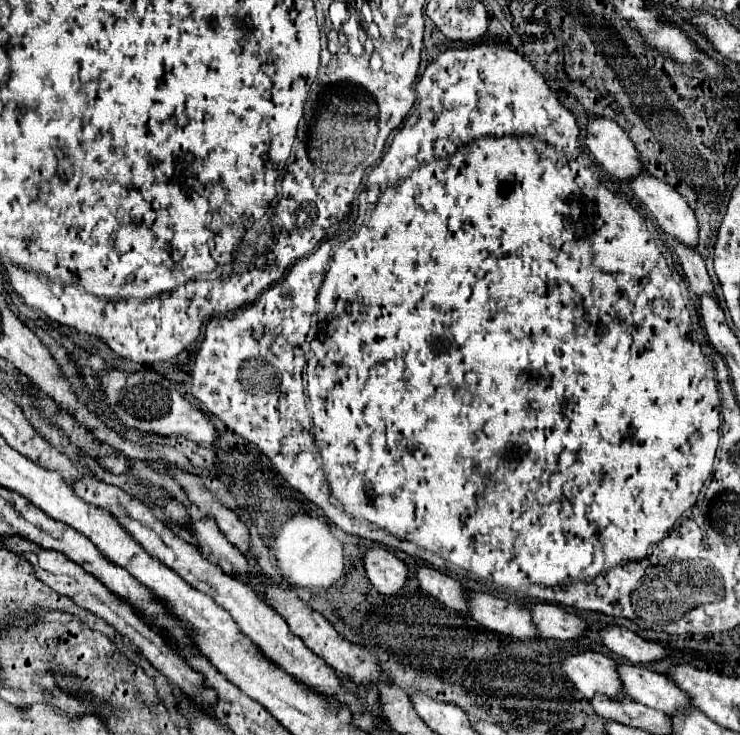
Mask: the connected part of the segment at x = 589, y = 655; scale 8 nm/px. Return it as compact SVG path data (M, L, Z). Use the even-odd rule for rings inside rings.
M597 651L569 655L561 661L561 669L585 699L591 699L595 693L605 693L609 697L625 695L615 673L615 661Z

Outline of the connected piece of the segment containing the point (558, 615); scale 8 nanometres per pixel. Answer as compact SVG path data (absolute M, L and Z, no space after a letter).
M529 603L527 605L533 625L541 637L553 639L577 639L587 629L587 625L577 617L567 613L563 607L553 603Z

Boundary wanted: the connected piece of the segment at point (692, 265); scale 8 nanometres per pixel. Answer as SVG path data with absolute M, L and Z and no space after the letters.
M665 235L665 239L667 239L667 245L677 253L691 289L697 295L713 293L713 283L705 269L705 259L699 255L699 251L695 251L693 247L689 247L685 243L679 243L677 239L673 239L673 235Z

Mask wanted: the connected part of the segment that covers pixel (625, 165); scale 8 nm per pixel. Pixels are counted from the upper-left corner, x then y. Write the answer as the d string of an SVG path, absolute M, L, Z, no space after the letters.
M593 117L587 121L585 133L585 145L589 153L609 171L609 175L617 179L629 179L643 171L637 149L615 121Z

